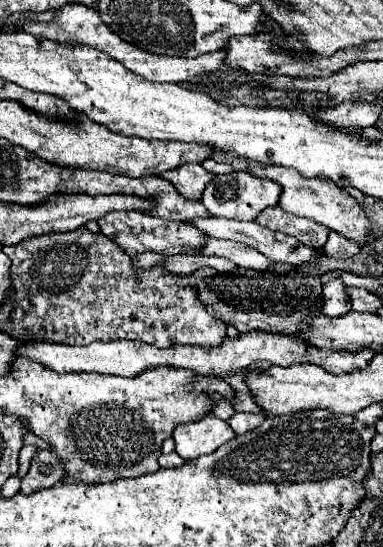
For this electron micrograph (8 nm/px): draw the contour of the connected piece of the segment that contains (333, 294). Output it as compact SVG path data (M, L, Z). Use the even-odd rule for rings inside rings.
M329 279L323 285L323 315L327 317L343 317L351 311L351 303L347 303L345 285L341 279Z

